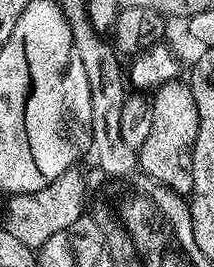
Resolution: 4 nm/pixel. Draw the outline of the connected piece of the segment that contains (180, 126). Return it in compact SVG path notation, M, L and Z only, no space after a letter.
M175 78L155 88L153 95L156 96L150 99L148 113L149 136L140 146L138 167L153 179L153 184L177 193L188 193L192 189L189 163L192 142L196 140L198 129L198 111L191 86L187 82L180 82L179 78Z

